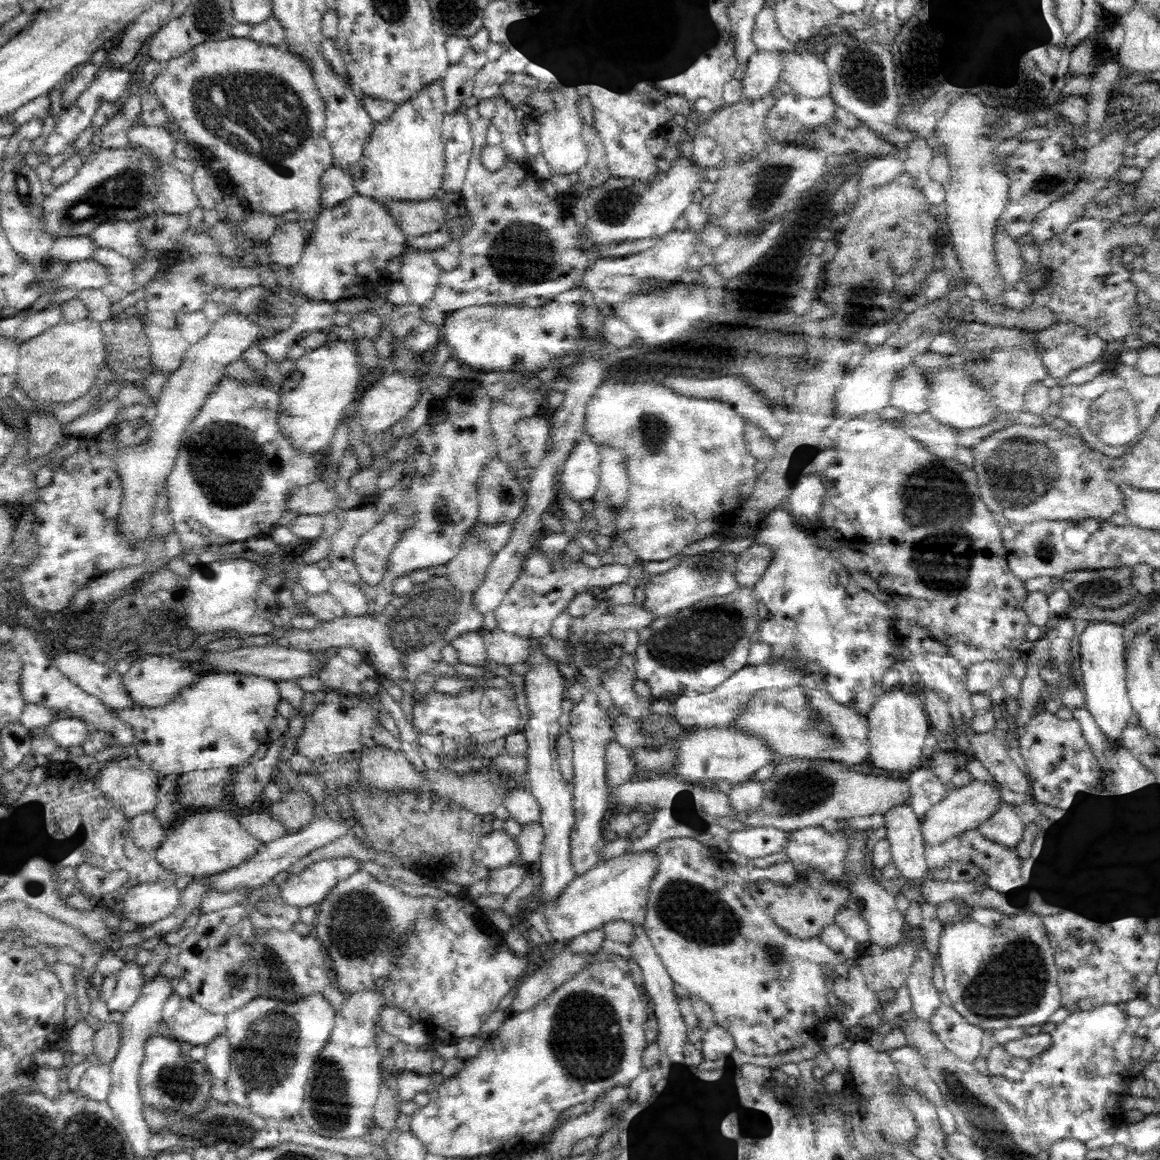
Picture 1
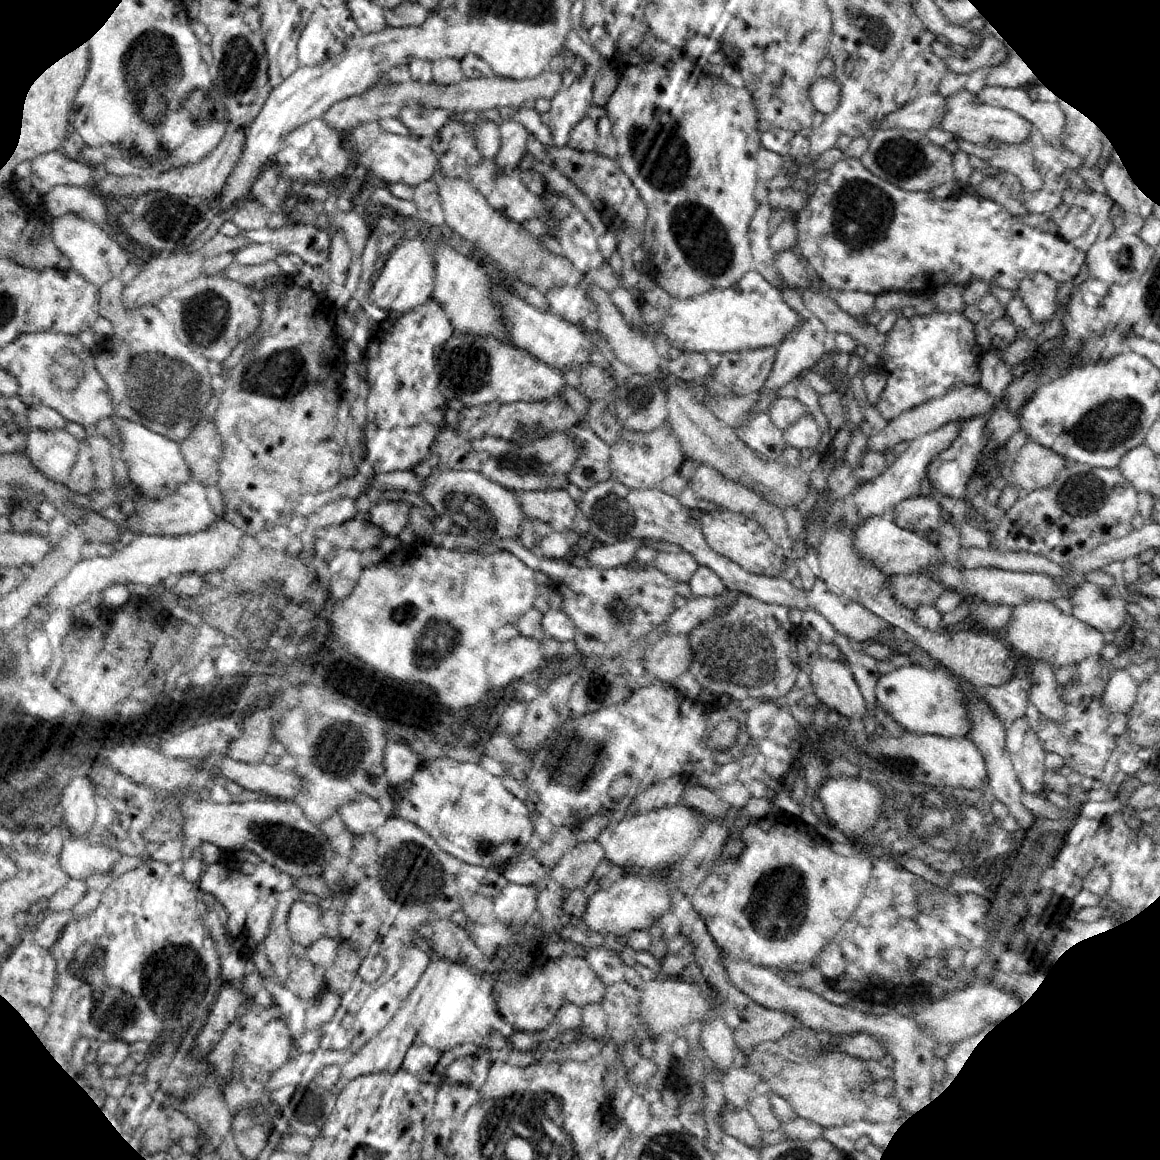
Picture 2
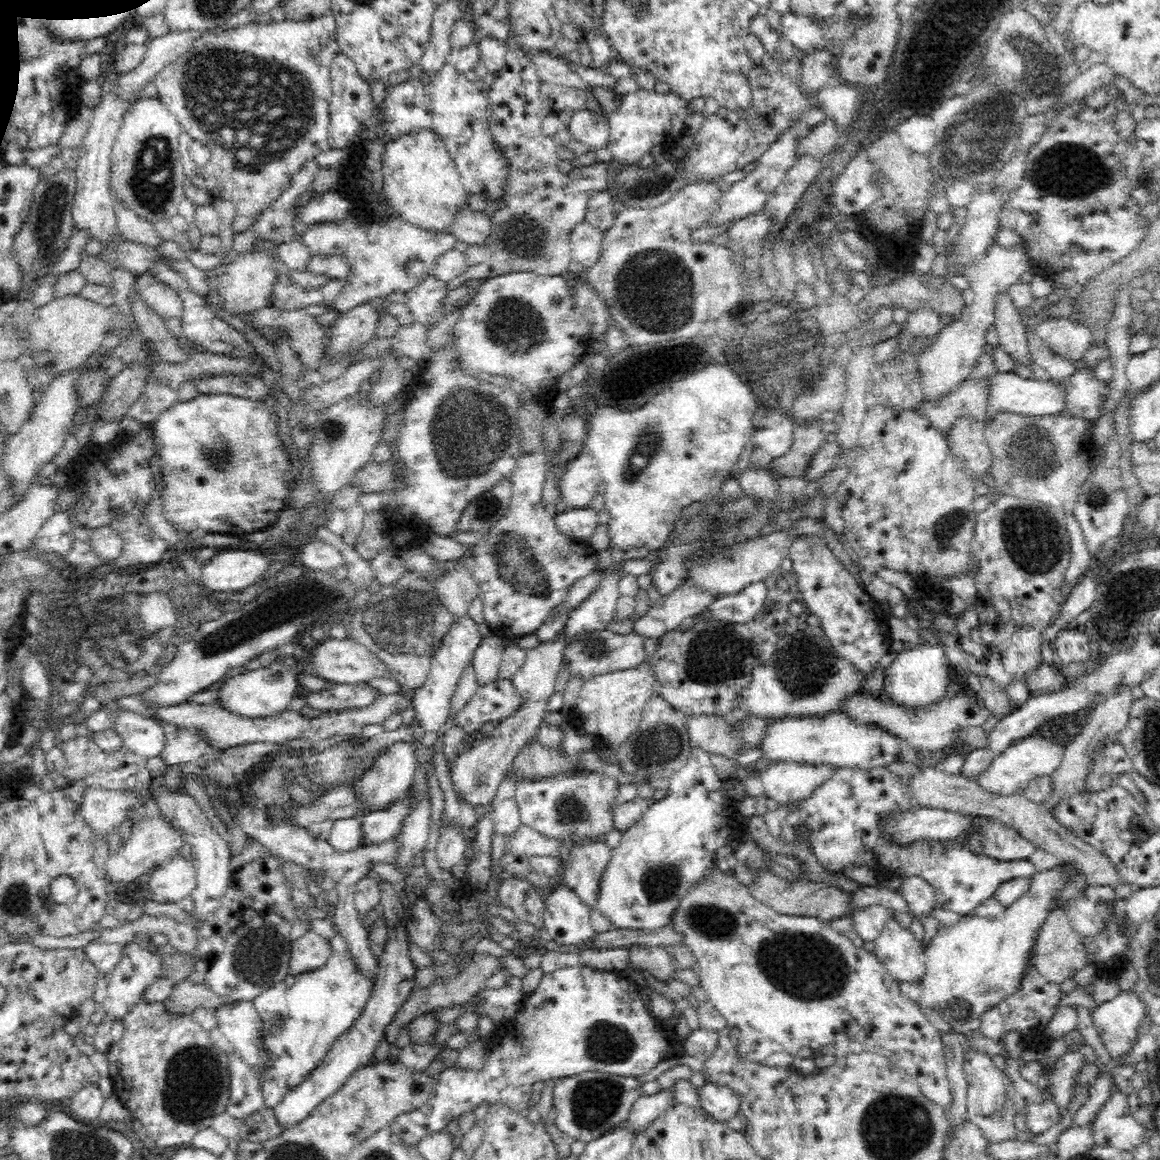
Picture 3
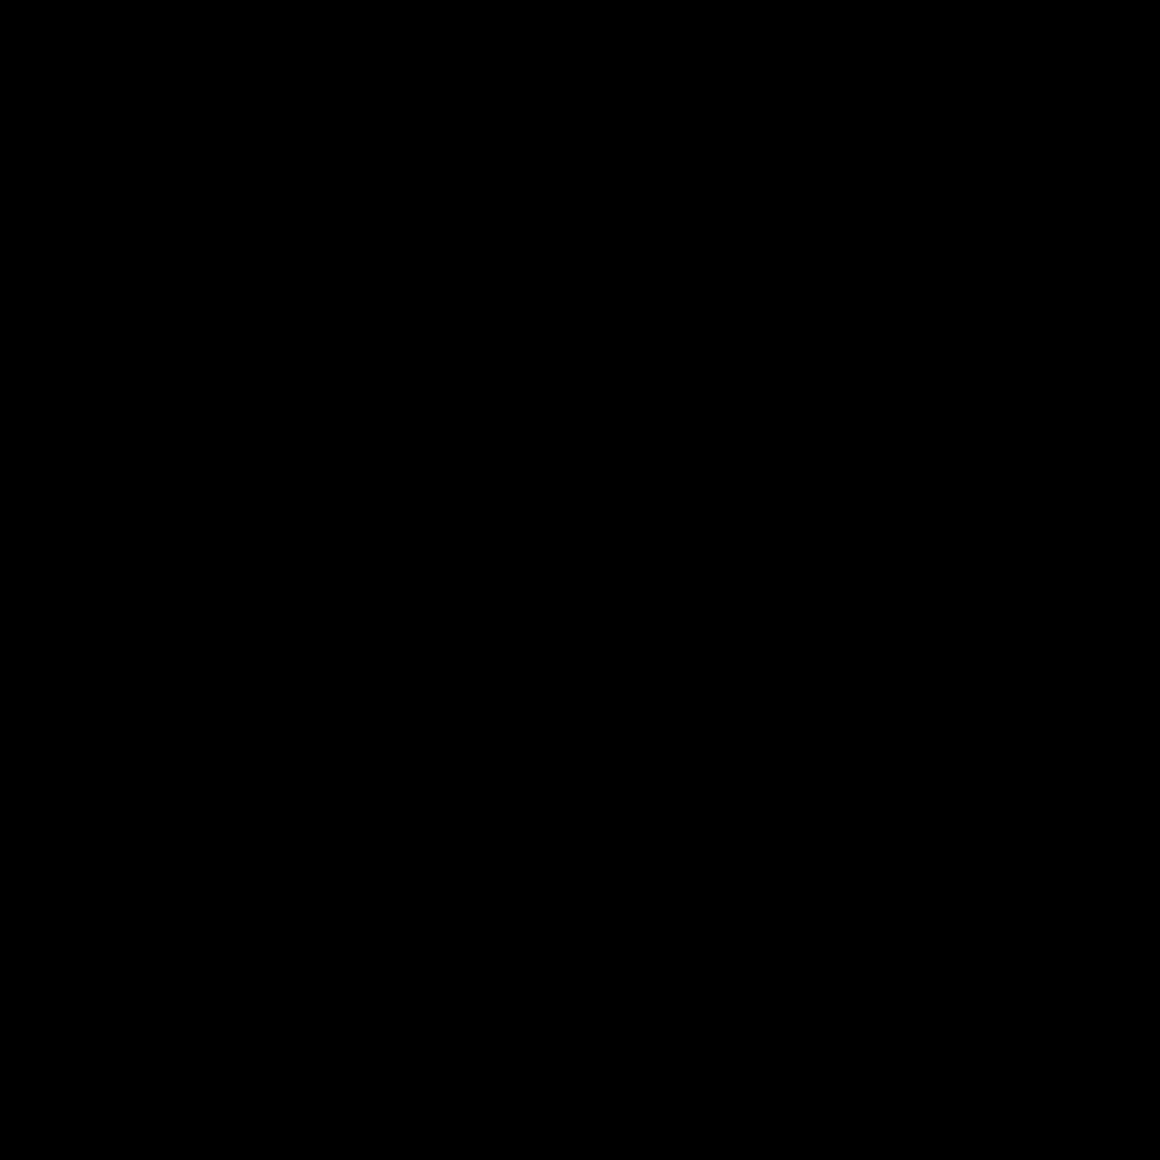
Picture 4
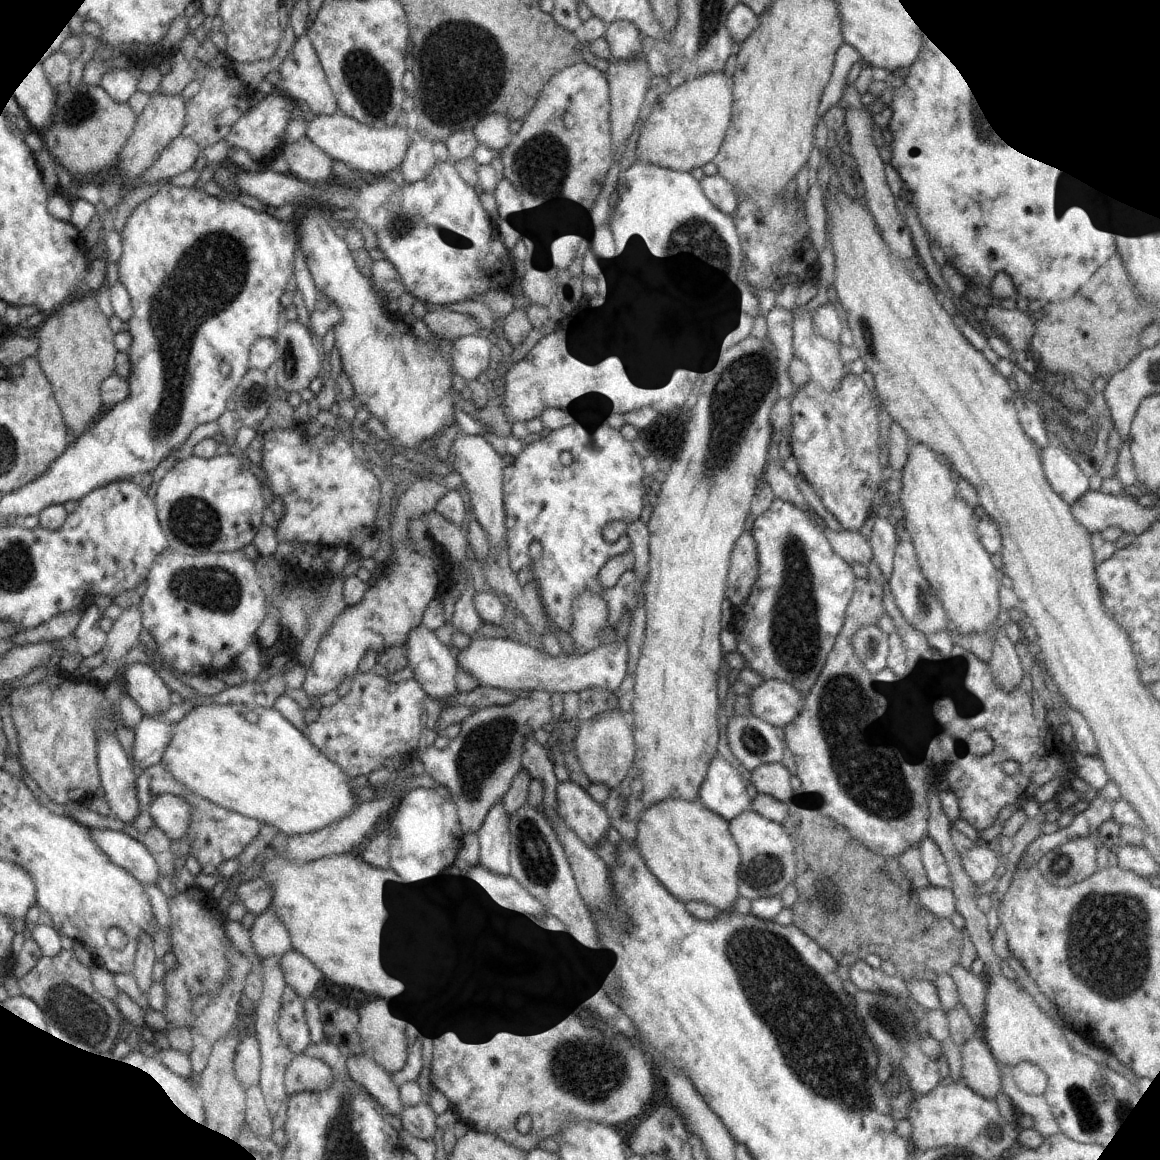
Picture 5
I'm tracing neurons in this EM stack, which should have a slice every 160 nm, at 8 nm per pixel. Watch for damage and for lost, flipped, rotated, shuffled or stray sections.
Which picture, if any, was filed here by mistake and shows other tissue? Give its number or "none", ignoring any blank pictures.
5

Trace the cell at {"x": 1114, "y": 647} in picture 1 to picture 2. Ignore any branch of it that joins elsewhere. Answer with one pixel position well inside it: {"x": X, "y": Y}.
{"x": 516, "y": 21}

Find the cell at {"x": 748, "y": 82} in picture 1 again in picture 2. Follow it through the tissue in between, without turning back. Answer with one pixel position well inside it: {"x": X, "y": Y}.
{"x": 80, "y": 857}

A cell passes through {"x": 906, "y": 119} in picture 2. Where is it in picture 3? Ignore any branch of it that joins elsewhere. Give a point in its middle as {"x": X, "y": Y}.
{"x": 648, "y": 1108}

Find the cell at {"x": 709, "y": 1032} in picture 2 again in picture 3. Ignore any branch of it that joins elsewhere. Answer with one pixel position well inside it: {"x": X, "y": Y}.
{"x": 165, "y": 301}

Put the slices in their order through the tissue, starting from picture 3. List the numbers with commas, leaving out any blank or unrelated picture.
3, 2, 1

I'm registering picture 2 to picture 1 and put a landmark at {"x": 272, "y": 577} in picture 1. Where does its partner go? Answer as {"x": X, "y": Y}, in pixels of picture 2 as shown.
{"x": 815, "y": 779}

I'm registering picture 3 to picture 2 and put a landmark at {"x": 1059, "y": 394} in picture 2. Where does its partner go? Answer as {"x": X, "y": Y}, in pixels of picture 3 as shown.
{"x": 330, "y": 1029}

